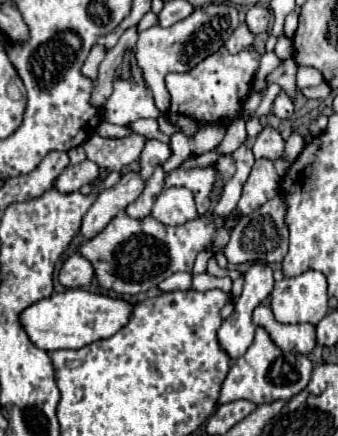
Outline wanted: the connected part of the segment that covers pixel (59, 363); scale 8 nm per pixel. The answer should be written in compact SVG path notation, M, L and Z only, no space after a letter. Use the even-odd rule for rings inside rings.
M67 289L63 293L53 293L51 297L39 299L37 303L29 305L27 309L23 309L21 315L19 315L19 323L21 323L21 327L25 329L25 333L29 335L31 343L35 347L39 347L43 351L53 351L51 359L53 359L53 367L55 367L55 373L57 373L55 379L59 380L71 369L71 365L69 365L71 361L73 361L74 367L100 350L115 344L133 327L172 297L181 298L186 292L163 293L163 295L157 295L153 299L145 299L141 303L135 303L133 311L131 311L131 303L129 301L113 299L113 297L107 297L107 295L89 293L85 289ZM123 323L127 323L127 325L123 327ZM95 339L99 339L99 341L95 341ZM69 349L75 349L75 351L69 351Z

